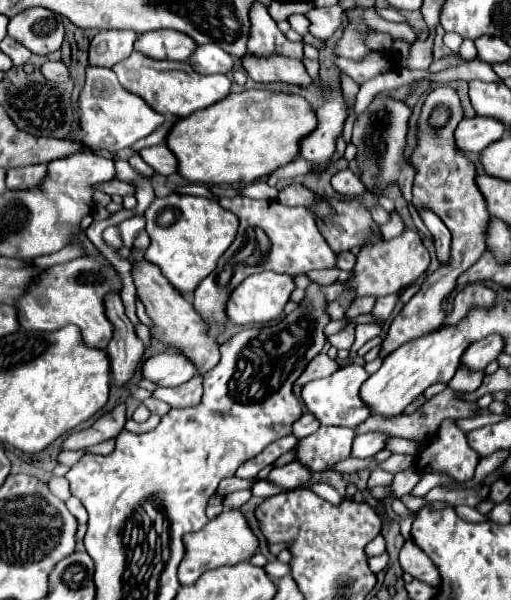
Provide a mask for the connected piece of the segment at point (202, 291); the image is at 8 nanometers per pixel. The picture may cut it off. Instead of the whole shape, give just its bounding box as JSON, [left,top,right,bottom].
[192,197,336,327]

